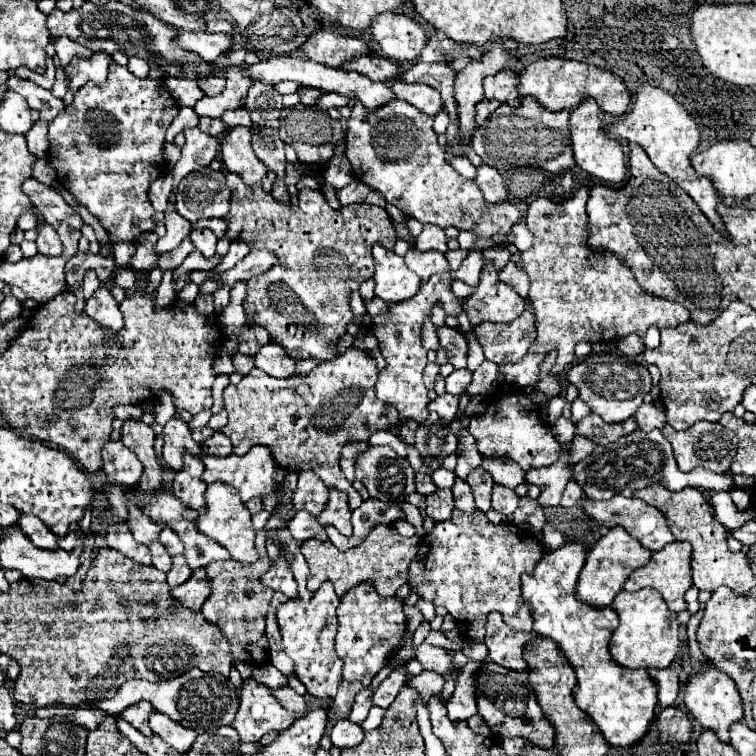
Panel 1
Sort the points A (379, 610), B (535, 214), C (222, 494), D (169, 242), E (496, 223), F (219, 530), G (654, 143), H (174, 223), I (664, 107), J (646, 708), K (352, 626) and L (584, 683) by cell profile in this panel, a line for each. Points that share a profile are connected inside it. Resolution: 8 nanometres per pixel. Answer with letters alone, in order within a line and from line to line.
A K
B
C F
D H
E
G I
J L

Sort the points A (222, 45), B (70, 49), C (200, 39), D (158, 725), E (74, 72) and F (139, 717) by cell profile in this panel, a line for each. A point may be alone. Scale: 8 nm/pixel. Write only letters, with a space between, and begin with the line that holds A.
A C
B
D
E
F

